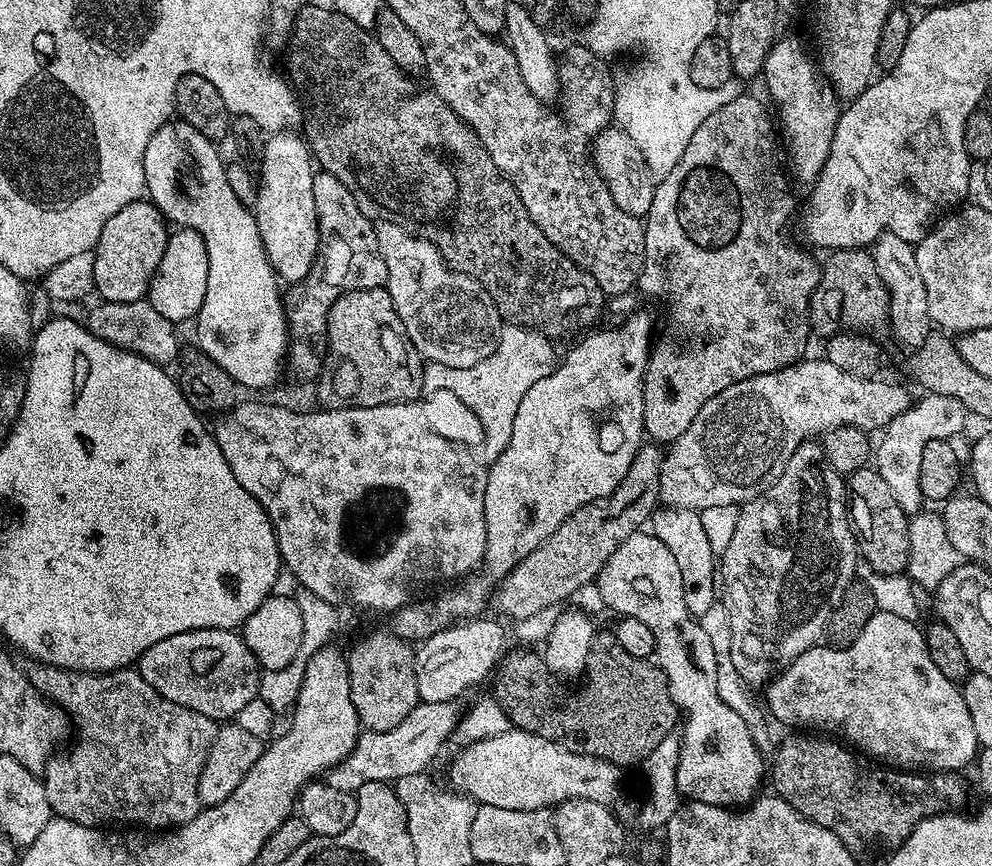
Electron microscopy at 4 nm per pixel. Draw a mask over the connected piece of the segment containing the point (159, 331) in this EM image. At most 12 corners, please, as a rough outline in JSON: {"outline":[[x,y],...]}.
{"outline":[[96,302],[99,340],[161,366],[182,352],[155,303]]}

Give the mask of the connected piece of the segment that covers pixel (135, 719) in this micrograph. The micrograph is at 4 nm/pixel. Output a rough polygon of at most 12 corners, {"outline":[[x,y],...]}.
{"outline":[[29,665],[76,745],[55,815],[171,830],[201,812],[217,721],[131,667]]}

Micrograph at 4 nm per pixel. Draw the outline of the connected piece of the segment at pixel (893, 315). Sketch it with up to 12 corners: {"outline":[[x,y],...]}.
{"outline":[[883,232],[870,251],[888,291],[890,333],[908,350],[930,334],[916,249]]}

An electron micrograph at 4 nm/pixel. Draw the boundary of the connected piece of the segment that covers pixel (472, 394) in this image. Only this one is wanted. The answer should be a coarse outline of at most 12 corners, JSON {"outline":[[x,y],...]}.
{"outline":[[504,324],[469,368],[424,366],[478,418],[482,456],[502,454],[526,390],[558,363],[535,328]]}

